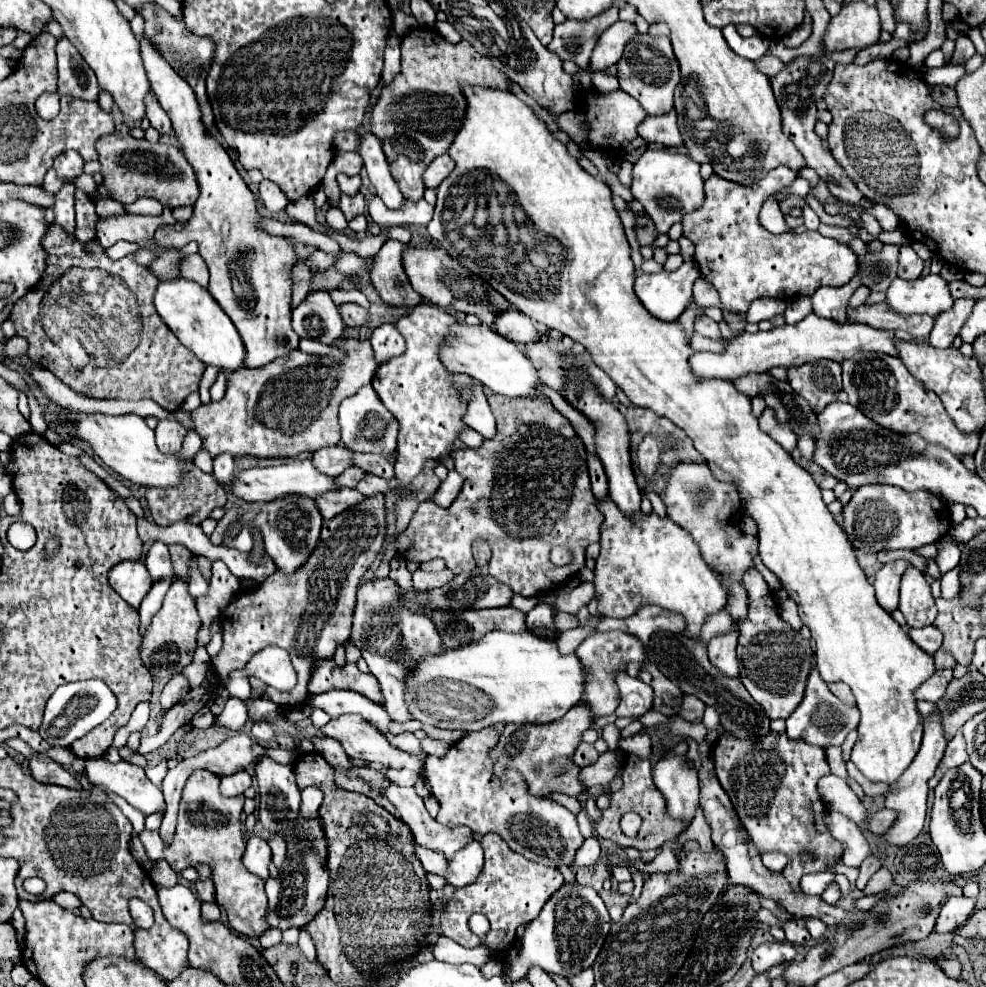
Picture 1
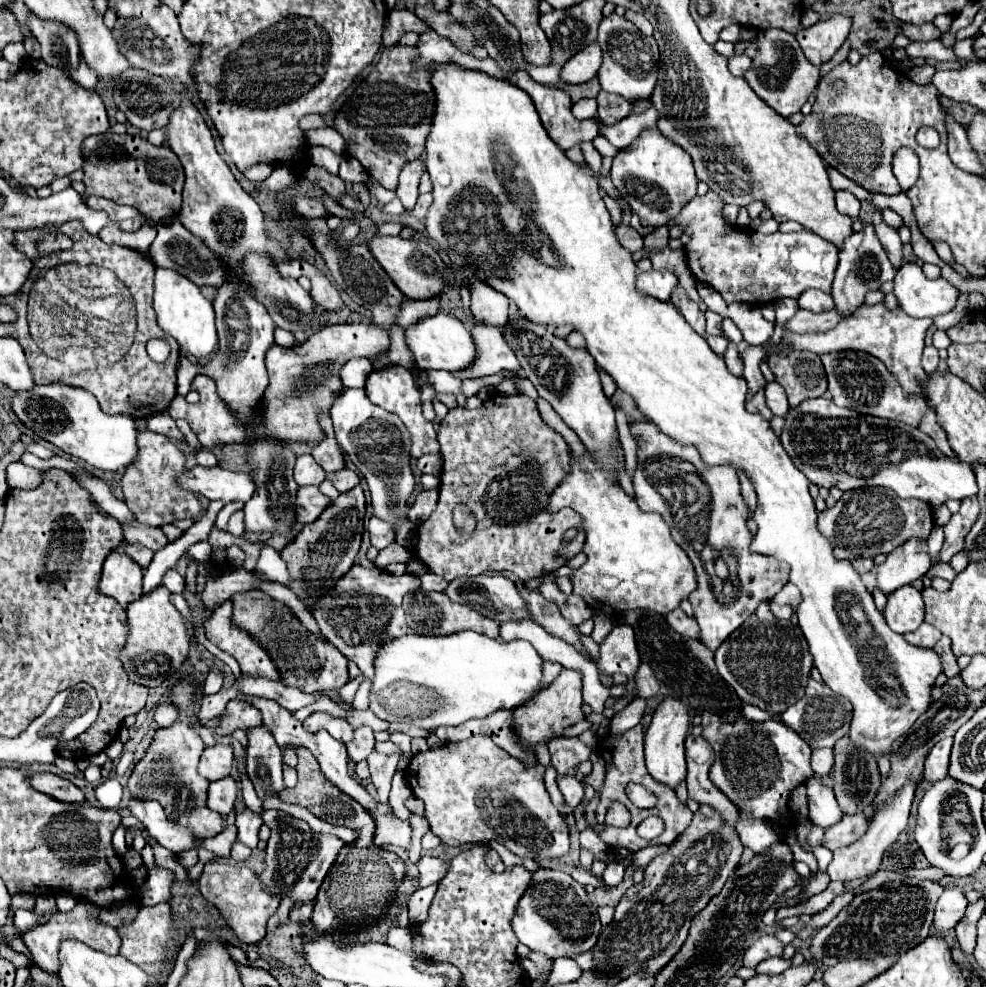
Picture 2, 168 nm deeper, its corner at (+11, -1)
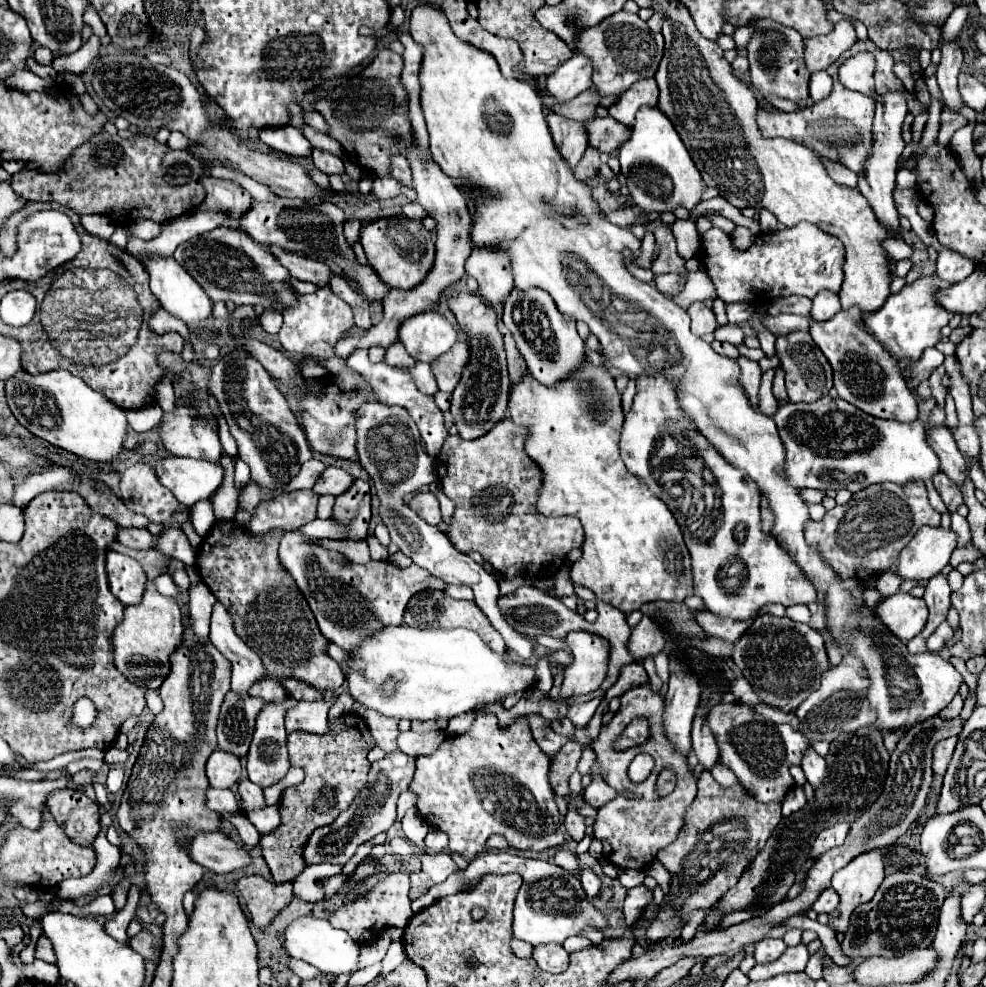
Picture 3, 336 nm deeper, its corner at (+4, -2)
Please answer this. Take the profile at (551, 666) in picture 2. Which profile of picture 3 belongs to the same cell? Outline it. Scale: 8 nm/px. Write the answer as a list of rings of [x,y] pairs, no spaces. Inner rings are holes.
[[[480,713],[466,733],[446,737],[428,757],[416,757],[416,773],[408,791],[418,797],[416,809],[426,823],[442,829],[450,839],[450,851],[462,855],[464,859],[474,859],[480,855],[486,839],[494,833],[506,837],[512,849],[544,851],[564,845],[560,813],[554,801],[554,791],[548,783],[548,769],[550,757],[534,743],[526,719],[518,719],[508,729],[500,729],[494,713]]]

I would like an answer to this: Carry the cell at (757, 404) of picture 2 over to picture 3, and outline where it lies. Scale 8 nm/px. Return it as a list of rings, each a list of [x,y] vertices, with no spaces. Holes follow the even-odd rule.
[[[738,357],[736,363],[740,365],[740,383],[744,387],[744,391],[748,393],[748,399],[754,407],[758,407],[758,385],[760,385],[760,375],[762,369],[758,367],[756,361],[750,361],[746,357]]]

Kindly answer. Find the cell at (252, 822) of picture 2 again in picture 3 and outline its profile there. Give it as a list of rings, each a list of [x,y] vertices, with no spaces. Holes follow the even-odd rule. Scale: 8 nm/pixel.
[[[242,779],[238,785],[238,793],[246,805],[246,813],[258,807],[264,807],[264,797],[262,797],[262,787],[252,783],[250,779]]]

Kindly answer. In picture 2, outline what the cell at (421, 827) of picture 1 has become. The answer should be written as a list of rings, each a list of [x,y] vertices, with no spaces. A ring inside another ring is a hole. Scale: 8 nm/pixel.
[[[371,752],[367,756],[369,770],[371,770],[371,780],[373,780],[373,786],[375,786],[375,792],[377,792],[379,800],[387,800],[389,798],[391,778],[393,778],[393,774],[397,770],[397,760],[399,760],[399,754],[385,756],[385,754]]]

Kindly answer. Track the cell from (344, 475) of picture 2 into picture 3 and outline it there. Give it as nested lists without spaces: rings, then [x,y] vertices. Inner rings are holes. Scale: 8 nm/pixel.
[[[326,467],[324,473],[318,477],[316,485],[312,487],[312,491],[318,495],[342,495],[350,487],[352,481],[354,477],[348,475],[344,469]]]

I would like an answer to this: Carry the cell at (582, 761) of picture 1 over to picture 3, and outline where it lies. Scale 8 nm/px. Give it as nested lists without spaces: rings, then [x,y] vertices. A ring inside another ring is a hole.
[[[568,741],[568,743],[558,751],[558,755],[552,759],[550,777],[548,777],[548,779],[550,779],[552,791],[554,791],[558,797],[570,795],[568,777],[570,777],[572,771],[576,769],[580,755],[582,755],[582,745],[578,745],[576,741]]]

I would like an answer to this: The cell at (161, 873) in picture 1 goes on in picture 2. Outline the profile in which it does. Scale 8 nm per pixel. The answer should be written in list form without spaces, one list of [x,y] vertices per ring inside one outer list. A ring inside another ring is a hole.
[[[215,744],[211,748],[205,748],[201,754],[201,776],[207,780],[219,780],[223,776],[231,774],[235,756],[233,756],[233,746],[231,744]]]

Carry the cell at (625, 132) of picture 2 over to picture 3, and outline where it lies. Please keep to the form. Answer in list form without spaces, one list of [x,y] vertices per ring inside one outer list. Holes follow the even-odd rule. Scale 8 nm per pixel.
[[[594,117],[582,125],[588,135],[588,145],[598,149],[600,153],[610,153],[610,151],[618,149],[630,137],[630,127],[622,125],[620,121],[616,121],[612,117],[606,117],[606,119]]]

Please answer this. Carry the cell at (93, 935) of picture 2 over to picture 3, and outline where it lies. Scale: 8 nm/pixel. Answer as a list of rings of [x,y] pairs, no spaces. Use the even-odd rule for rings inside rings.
[[[132,887],[128,895],[130,895],[128,897],[128,905],[122,911],[118,911],[114,919],[110,919],[106,923],[106,933],[110,933],[116,941],[122,941],[122,943],[128,941],[126,929],[128,929],[130,921],[134,919],[134,913],[136,913],[136,907],[138,907],[138,899],[140,899],[140,891],[136,887]]]

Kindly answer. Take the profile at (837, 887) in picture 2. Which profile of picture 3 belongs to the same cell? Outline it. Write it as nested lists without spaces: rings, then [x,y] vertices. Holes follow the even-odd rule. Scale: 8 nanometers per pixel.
[[[828,887],[826,891],[822,891],[820,893],[820,897],[814,901],[814,905],[812,905],[812,909],[816,911],[816,913],[834,913],[836,911],[836,907],[838,907],[838,895]]]

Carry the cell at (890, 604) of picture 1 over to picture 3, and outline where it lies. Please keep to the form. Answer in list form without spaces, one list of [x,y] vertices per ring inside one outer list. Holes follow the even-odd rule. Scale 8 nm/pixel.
[[[922,527],[912,541],[902,549],[898,561],[898,575],[902,579],[922,581],[940,573],[954,551],[958,537],[952,529]]]

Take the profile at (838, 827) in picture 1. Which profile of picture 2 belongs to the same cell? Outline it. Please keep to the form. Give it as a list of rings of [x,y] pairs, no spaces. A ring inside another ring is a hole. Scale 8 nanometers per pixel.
[[[813,774],[807,780],[807,800],[809,800],[809,820],[815,826],[821,826],[823,830],[831,828],[843,818],[843,812],[835,800],[833,792],[827,792],[827,788],[819,788],[819,784],[811,784],[817,774]]]

